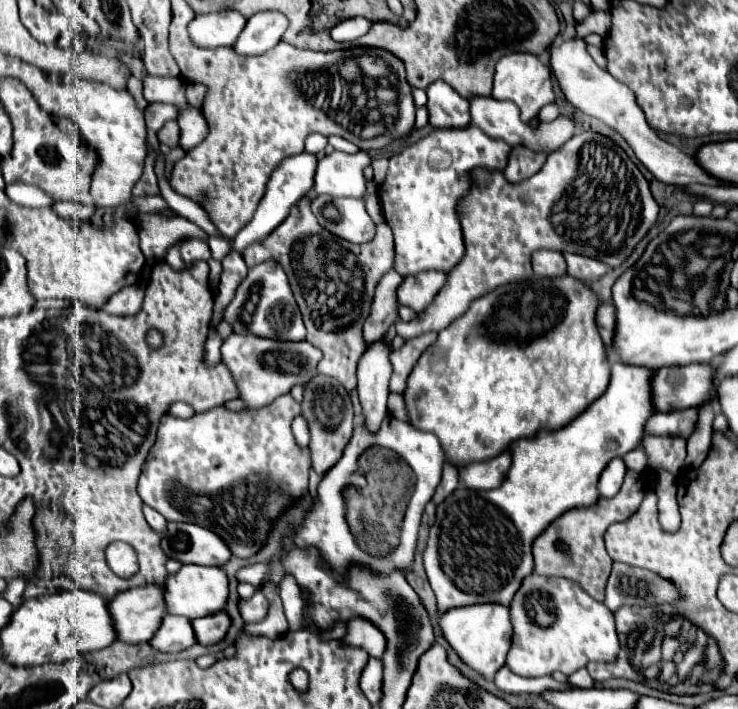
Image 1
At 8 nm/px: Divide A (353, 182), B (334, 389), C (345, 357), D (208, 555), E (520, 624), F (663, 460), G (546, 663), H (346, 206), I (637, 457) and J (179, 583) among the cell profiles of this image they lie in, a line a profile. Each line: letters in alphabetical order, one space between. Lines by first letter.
A
B
C
D
E G
F
H
I
J

